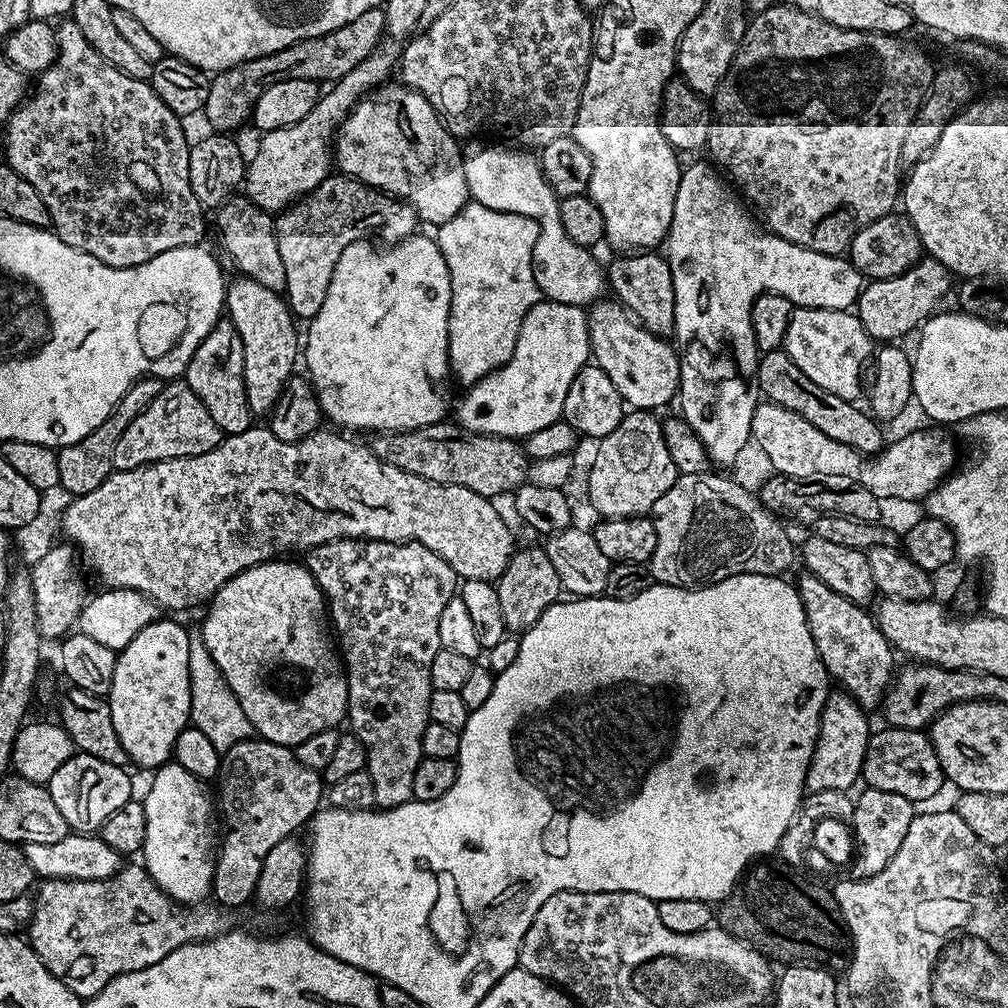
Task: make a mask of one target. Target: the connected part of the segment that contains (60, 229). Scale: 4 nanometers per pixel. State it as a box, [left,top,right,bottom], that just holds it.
[4,18,205,268]

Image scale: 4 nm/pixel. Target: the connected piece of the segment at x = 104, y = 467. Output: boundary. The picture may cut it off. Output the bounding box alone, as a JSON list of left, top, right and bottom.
[56,376,165,498]

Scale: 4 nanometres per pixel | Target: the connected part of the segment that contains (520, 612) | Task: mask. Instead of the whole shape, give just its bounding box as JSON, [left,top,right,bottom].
[496,546,563,634]

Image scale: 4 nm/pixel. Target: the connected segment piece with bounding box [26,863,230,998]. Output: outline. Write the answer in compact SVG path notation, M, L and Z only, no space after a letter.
M139 863L121 867L119 872L115 872L110 878L105 880L50 880L45 879L40 889L35 889L34 895L35 908L32 913L32 919L26 928L26 936L32 945L32 949L38 954L38 958L46 966L46 970L50 970L50 974L54 974L58 979L70 982L70 987L75 996L81 998L91 998L99 994L100 991L116 976L121 976L123 972L137 972L143 968L154 966L158 962L162 962L162 958L166 958L166 954L170 954L174 950L178 950L187 944L203 942L205 940L215 940L217 936L223 936L229 931L228 924L229 913L225 911L221 905L215 902L200 902L193 906L191 903L174 903L172 897L166 895L152 876Z

